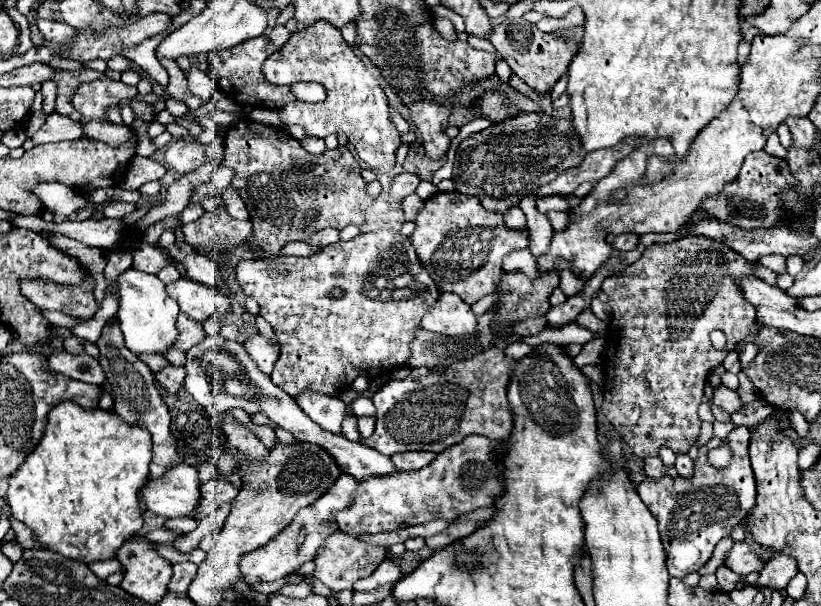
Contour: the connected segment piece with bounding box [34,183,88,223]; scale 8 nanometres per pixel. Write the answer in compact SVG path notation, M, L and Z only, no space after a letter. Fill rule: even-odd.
M62 183L38 185L38 187L34 187L34 193L44 203L44 207L54 213L54 223L62 223L62 221L70 219L76 211L80 211L82 207L88 205L84 195L80 195L78 191L74 191L72 187L66 187Z

